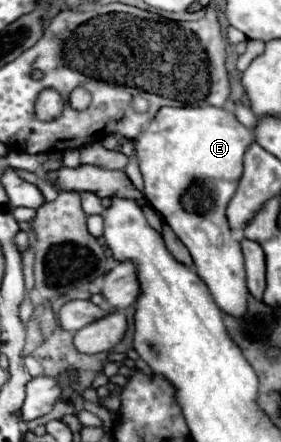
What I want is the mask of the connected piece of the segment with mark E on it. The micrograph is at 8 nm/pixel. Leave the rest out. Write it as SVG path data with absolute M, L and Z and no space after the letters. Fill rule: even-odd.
M165 107L159 109L147 129L135 139L137 161L145 183L145 197L157 209L175 235L185 243L193 257L197 275L207 283L213 301L229 315L243 317L247 313L247 281L243 267L243 253L237 239L233 239L231 229L225 219L227 203L237 191L241 173L243 173L243 155L245 149L253 143L253 133L243 127L235 115L221 107Z

